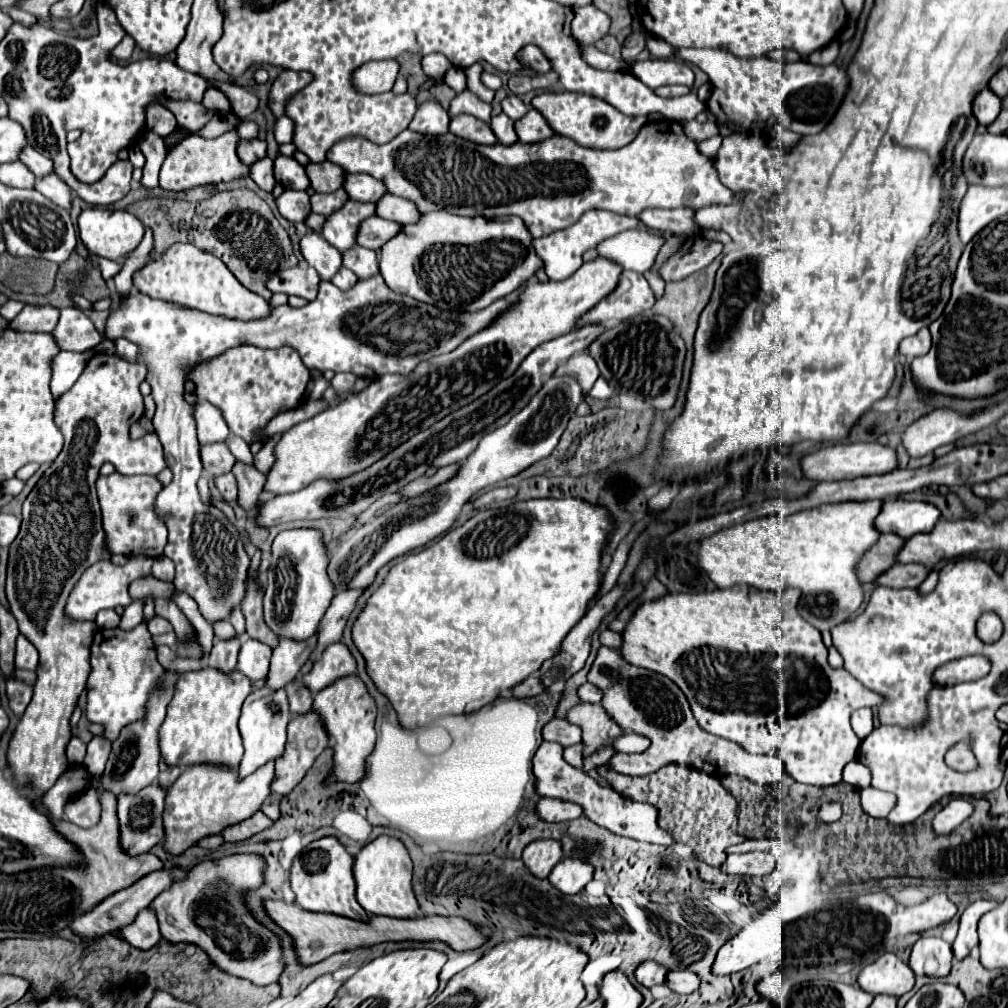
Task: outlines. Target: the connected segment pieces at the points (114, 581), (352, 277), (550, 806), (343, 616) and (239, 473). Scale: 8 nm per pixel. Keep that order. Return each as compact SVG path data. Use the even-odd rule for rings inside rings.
M132 556L132 558L128 558L128 562L124 566L116 566L110 560L96 562L92 568L88 568L80 576L76 586L72 588L72 594L68 596L68 602L66 602L64 616L68 616L70 620L78 620L78 622L82 622L82 620L94 622L98 610L118 608L118 606L126 608L128 604L132 604L132 598L128 594L130 582L148 576L150 568L152 568L152 562L154 562L154 558L148 558L148 556Z
M342 266L330 282L332 282L334 286L342 288L342 290L348 290L350 286L354 286L354 284L358 282L358 276L356 276L352 270L348 270L348 268L344 268L344 266Z
M554 798L538 800L536 810L544 822L566 822L566 820L574 820L574 818L582 816L580 806L576 806L572 802L560 802Z
M344 590L344 592L334 594L324 618L320 620L318 644L316 644L314 652L310 654L310 662L316 662L316 658L328 648L328 644L338 642L342 638L344 624L346 624L350 612L354 610L360 594L362 594L362 590Z
M236 462L232 468L232 474L238 480L238 502L246 512L252 512L258 504L258 494L264 490L266 476L258 472L254 466L244 466L242 462Z

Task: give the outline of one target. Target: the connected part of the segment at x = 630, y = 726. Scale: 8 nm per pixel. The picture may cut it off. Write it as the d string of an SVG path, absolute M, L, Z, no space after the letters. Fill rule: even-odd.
M632 600L608 624L610 630L600 632L602 646L600 646L598 656L588 672L588 682L598 686L604 692L604 698L600 704L604 706L608 716L614 718L614 722L622 730L632 730L636 734L642 734L652 744L642 754L614 754L614 758L610 760L608 766L624 776L648 776L648 774L664 768L664 764L666 766L668 764L686 764L686 766L692 766L700 772L706 772L706 774L718 776L718 778L728 776L728 774L738 774L738 776L744 776L752 782L778 784L786 772L784 762L780 762L780 758L754 756L730 740L708 734L706 730L702 730L698 726L696 718L692 716L692 710L688 706L686 696L672 680L668 680L662 674L630 666L624 658L620 658L620 652L612 650L612 648L618 648L622 644L622 636L618 632L624 630L628 616L634 614L636 606L640 606L640 604L636 600ZM604 646L608 646L608 648L604 648Z

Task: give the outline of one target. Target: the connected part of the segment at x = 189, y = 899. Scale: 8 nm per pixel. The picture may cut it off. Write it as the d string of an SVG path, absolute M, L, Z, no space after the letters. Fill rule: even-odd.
M256 854L228 856L210 866L194 866L188 876L164 890L150 908L156 912L162 938L200 946L224 972L254 984L272 984L284 970L278 938L262 928L246 910L242 894L262 884L264 858Z

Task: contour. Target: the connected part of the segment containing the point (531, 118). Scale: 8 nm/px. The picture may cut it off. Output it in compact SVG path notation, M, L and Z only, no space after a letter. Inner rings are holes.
M530 108L524 118L514 122L514 130L516 130L518 140L524 144L534 144L534 142L550 138L554 134L552 128L548 126L548 122L544 120L544 116L534 108Z

